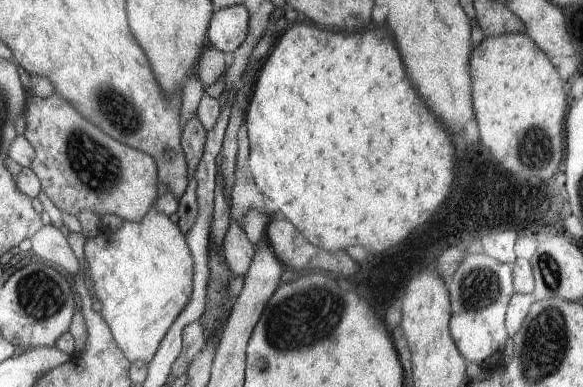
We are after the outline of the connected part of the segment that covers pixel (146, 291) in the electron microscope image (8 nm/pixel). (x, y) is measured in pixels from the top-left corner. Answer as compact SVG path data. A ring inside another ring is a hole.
M152 205L140 222L122 220L116 230L110 230L100 223L96 236L85 240L83 254L88 278L94 286L92 296L100 302L99 313L108 325L114 342L130 363L135 360L150 362L174 318L182 312L192 294L193 260L185 236L180 233L176 223L172 223Z

